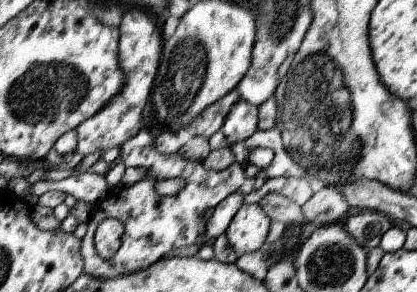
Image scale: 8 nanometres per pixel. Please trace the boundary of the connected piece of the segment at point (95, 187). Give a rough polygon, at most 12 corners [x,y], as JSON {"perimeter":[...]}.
{"perimeter":[[90,171],[60,181],[30,185],[37,197],[62,191],[90,206],[110,188],[105,176]]}

